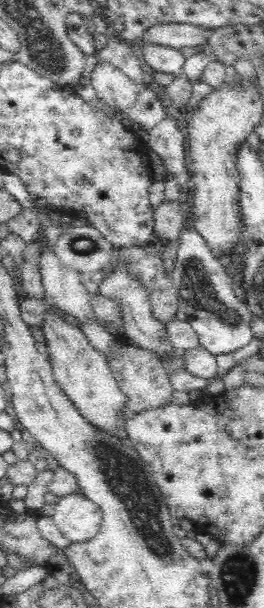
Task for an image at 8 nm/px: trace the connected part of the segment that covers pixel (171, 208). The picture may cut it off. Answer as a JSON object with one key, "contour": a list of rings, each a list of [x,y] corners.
{"contour":[[[164,201],[154,208],[154,238],[158,240],[179,240],[184,224],[184,215],[178,201]]]}

